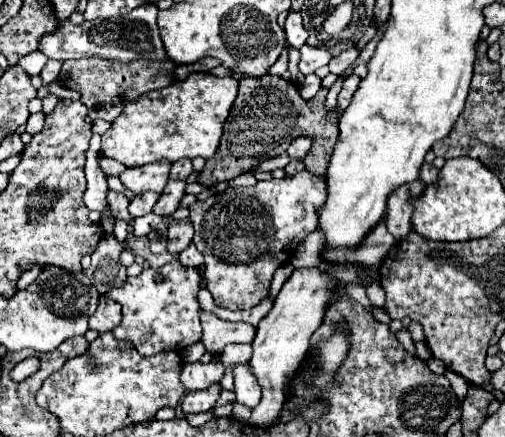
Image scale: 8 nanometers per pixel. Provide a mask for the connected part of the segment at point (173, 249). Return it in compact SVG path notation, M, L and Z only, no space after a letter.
M172 220L168 226L168 252L180 254L194 236L194 228L190 220Z

